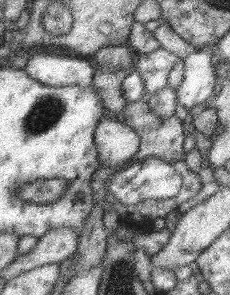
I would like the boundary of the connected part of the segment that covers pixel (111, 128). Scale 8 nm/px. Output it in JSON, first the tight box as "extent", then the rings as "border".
{"extent":[94,117,140,171],"border":[[[103,117],[94,129],[94,144],[98,148],[99,164],[111,171],[129,163],[137,153],[140,139],[123,121]]]}

